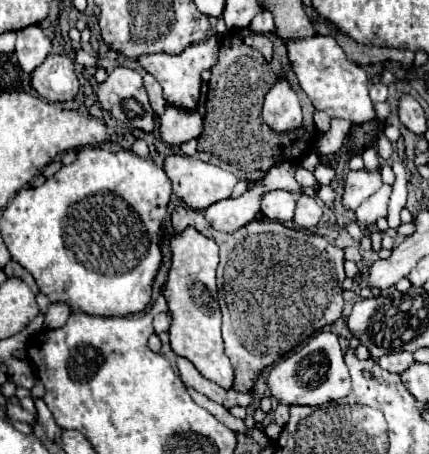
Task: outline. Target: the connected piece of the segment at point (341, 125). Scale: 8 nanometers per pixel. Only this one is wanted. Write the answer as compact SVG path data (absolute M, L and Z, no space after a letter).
M332 120L332 128L316 140L316 154L322 154L322 156L336 154L344 144L346 134L350 132L350 126L352 126L352 122Z

